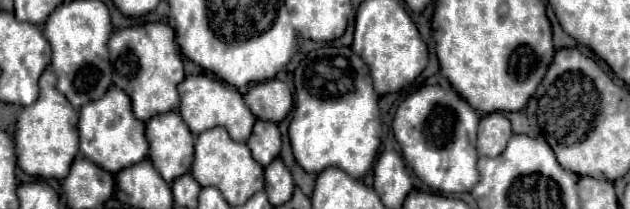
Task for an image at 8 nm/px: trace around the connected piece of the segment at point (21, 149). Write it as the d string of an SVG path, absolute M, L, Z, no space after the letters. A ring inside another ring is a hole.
M48 67L42 77L40 77L40 97L30 105L24 107L20 113L20 119L16 123L16 157L18 157L18 165L26 175L34 175L34 177L44 177L44 179L64 179L66 173L70 171L70 165L78 153L78 111L66 101L66 97L56 89L56 73L52 73L52 69Z

